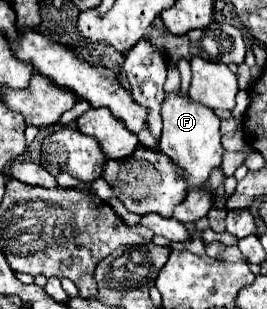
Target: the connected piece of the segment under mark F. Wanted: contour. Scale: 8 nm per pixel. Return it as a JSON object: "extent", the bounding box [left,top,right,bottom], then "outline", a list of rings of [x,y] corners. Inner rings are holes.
{"extent":[160,90,224,190],"outline":[[[182,90],[168,94],[162,104],[162,136],[160,150],[184,170],[184,178],[188,182],[188,190],[202,186],[208,180],[212,168],[220,166],[224,148],[220,144],[220,118],[204,104],[198,104],[190,96],[184,96]]]}

